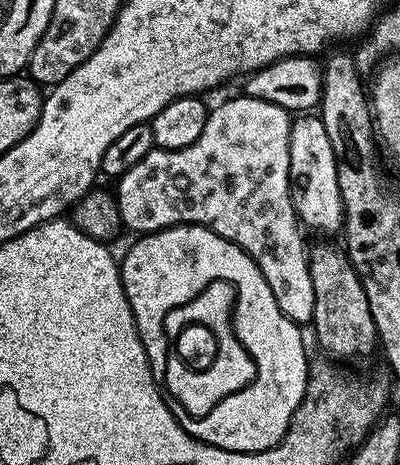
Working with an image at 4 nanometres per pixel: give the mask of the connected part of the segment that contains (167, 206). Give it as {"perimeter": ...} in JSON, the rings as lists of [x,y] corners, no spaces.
{"perimeter":[[[243,93],[237,94],[237,99],[228,99],[225,103],[213,106],[206,117],[206,126],[202,128],[202,134],[198,141],[191,145],[186,145],[186,149],[162,149],[155,146],[134,169],[130,169],[126,174],[119,176],[117,187],[114,187],[116,204],[120,210],[120,222],[125,228],[128,227],[135,233],[147,233],[150,231],[161,231],[167,227],[176,227],[179,223],[189,223],[190,225],[202,225],[218,237],[226,237],[234,245],[238,245],[249,257],[262,269],[262,277],[266,277],[266,285],[274,293],[274,301],[278,301],[278,309],[290,317],[290,321],[301,325],[311,324],[314,317],[314,281],[310,281],[310,265],[308,264],[308,251],[304,247],[304,235],[302,224],[296,217],[296,210],[290,197],[290,129],[292,128],[293,116],[282,105],[274,105],[270,101],[258,101],[254,97]]]}

